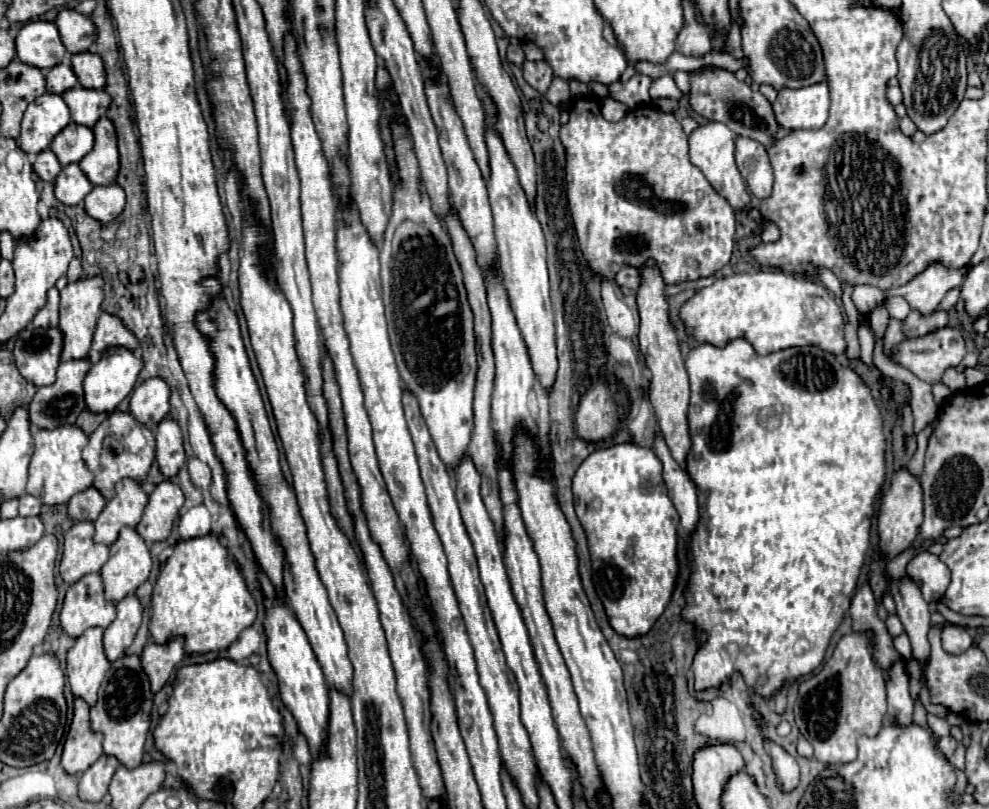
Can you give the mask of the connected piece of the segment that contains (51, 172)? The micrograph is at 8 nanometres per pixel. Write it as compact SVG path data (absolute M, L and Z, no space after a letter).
M42 150L38 154L38 160L34 162L34 172L44 180L44 182L54 182L56 176L60 174L62 164L58 162L56 154L52 150Z

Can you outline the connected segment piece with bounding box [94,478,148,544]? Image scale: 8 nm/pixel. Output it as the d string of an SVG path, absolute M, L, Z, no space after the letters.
M122 478L116 484L116 496L108 502L108 506L94 522L96 542L112 544L118 538L122 526L136 526L142 518L146 504L148 494L144 486L132 478Z

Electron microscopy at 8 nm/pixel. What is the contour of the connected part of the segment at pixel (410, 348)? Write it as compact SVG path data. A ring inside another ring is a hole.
M392 114L390 132L394 148L394 204L386 228L386 242L380 250L388 334L404 388L416 394L422 418L440 458L448 468L456 468L460 456L468 450L474 428L472 400L478 370L474 316L450 236L438 214L432 210L430 196L422 182L420 164L412 148L412 138L408 136L410 130L406 130L406 124L398 122L396 114Z

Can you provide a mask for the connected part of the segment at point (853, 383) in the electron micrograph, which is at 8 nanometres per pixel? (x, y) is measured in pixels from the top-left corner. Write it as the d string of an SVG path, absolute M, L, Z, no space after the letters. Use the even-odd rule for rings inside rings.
M736 338L728 342L724 348L716 348L712 344L698 344L688 352L686 370L690 374L690 392L692 392L688 410L692 446L686 456L686 470L694 480L696 488L708 488L704 500L700 502L700 520L694 532L690 534L690 554L688 554L690 576L684 590L686 604L682 608L682 620L690 622L696 632L708 634L708 638L700 642L700 648L692 662L694 690L702 692L712 686L722 686L724 682L730 682L732 676L738 672L744 678L746 686L754 690L754 694L760 694L764 700L770 700L784 684L794 682L820 666L834 630L840 626L844 612L850 608L860 568L870 546L874 502L878 498L886 474L880 410L874 398L870 396L870 390L858 378L858 374L852 368L842 366L832 354L816 346L786 348L760 356L744 338ZM760 416L778 418L778 424L774 428L768 428Z

